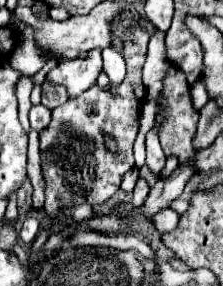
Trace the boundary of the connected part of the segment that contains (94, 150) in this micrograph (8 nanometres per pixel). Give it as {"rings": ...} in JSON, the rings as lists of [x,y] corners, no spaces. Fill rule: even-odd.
{"rings":[[[132,26],[122,36],[122,56],[126,60],[126,76],[112,92],[112,86],[88,88],[76,98],[68,98],[62,106],[52,110],[50,124],[40,132],[40,162],[46,180],[44,210],[56,218],[58,210],[74,204],[102,204],[122,182],[126,170],[134,168],[133,144],[139,131],[140,106],[146,100],[142,84],[142,66],[146,60],[146,46],[150,34],[142,26]],[[104,136],[116,140],[116,154],[106,146]]]}

